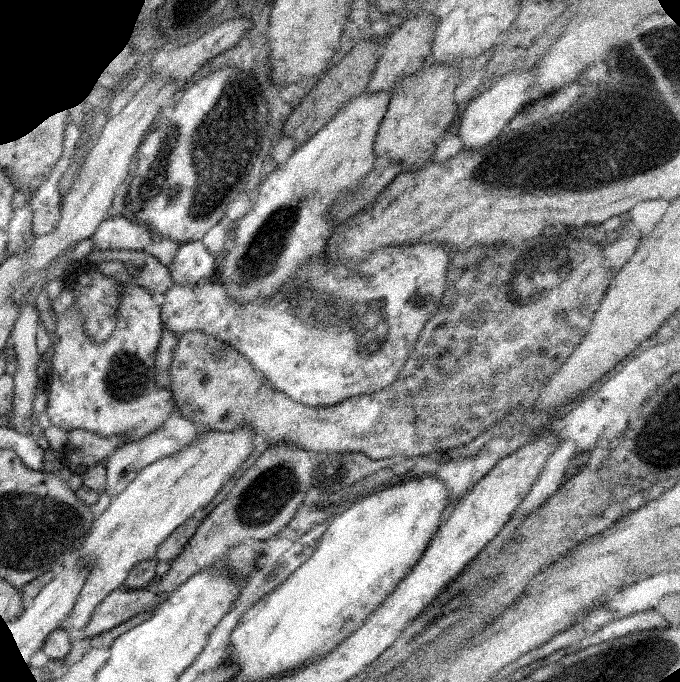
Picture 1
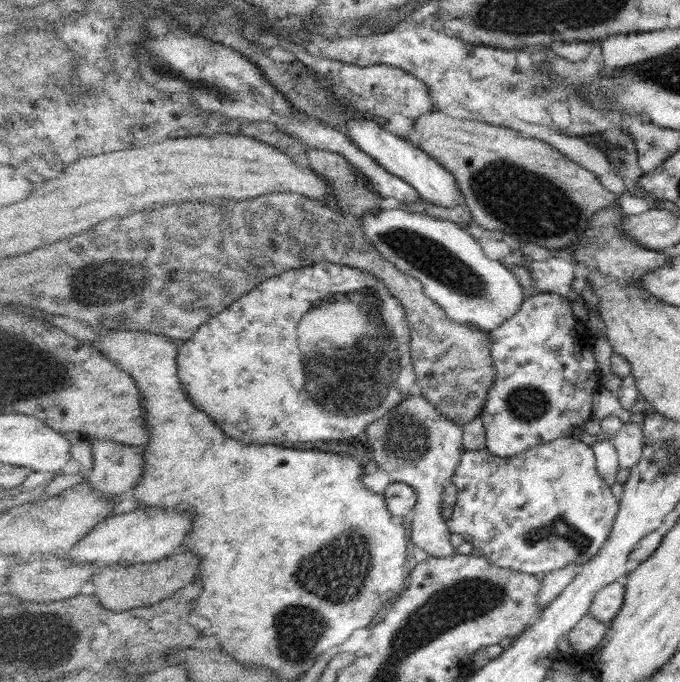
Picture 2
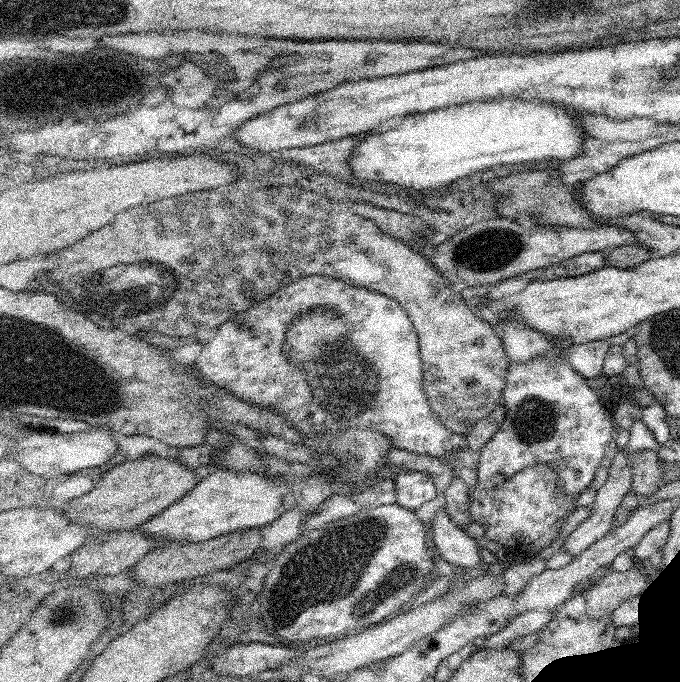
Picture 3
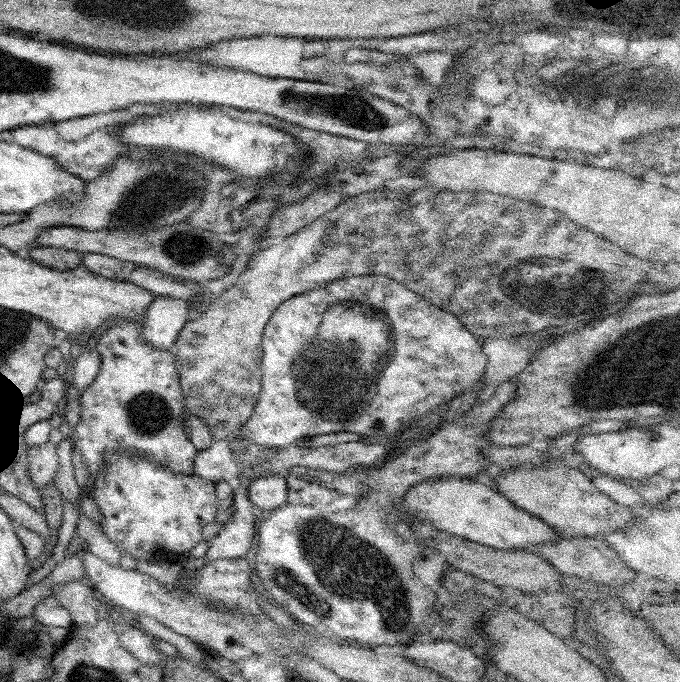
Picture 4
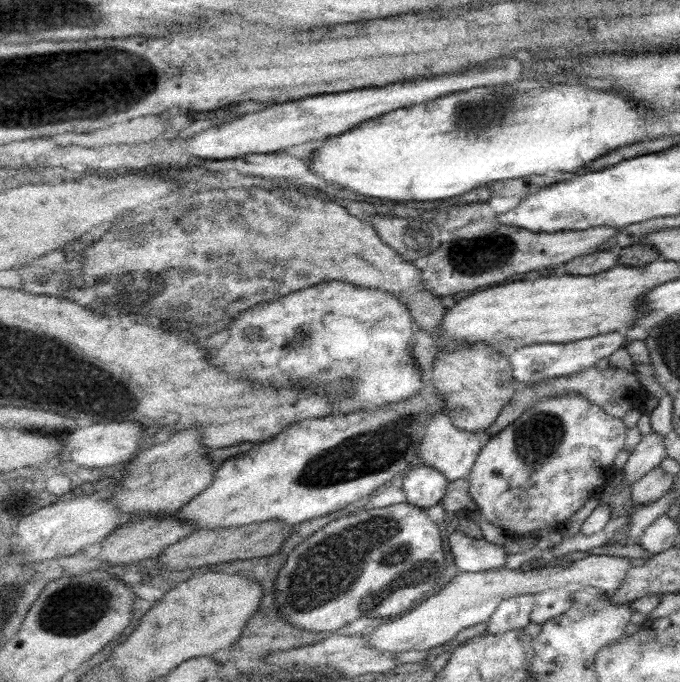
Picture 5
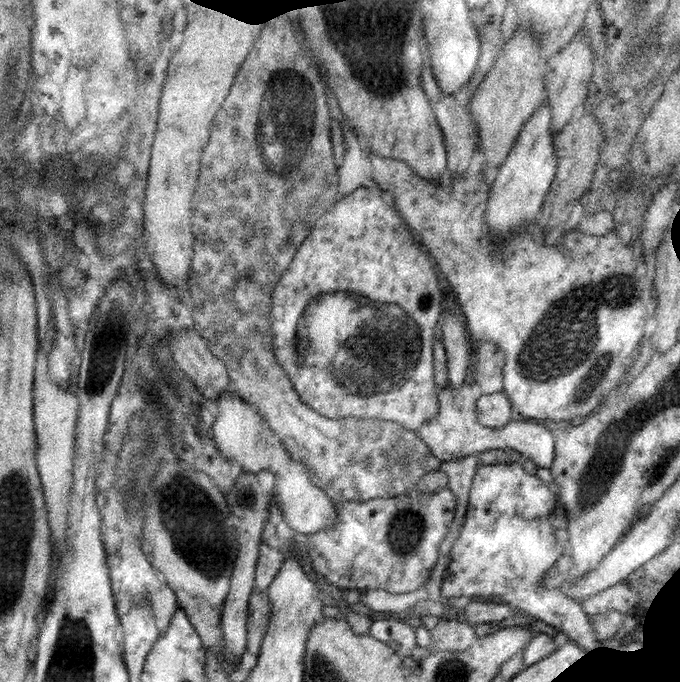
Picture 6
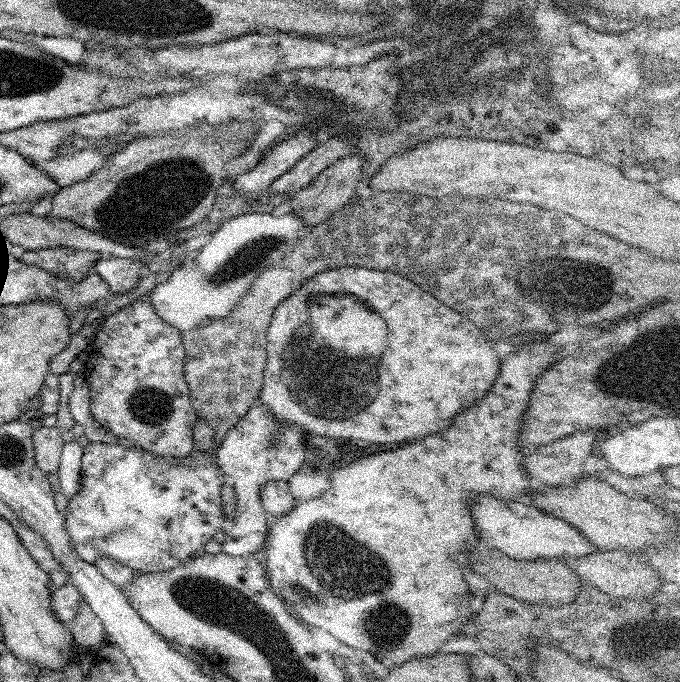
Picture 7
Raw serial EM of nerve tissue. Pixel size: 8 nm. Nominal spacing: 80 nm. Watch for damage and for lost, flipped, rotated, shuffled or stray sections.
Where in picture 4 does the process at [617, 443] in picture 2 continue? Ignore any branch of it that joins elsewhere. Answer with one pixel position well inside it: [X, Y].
[43, 460]

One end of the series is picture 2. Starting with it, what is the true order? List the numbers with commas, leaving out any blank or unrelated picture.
2, 7, 6, 4, 3, 1, 5

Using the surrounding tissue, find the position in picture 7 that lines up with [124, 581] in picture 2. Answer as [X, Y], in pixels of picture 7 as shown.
[555, 581]

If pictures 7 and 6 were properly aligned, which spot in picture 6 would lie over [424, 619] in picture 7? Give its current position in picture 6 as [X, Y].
[619, 259]

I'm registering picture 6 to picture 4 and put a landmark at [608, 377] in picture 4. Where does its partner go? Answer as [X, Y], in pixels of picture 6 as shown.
[378, 73]

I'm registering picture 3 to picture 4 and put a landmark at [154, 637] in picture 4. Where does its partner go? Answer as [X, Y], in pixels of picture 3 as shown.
[525, 637]

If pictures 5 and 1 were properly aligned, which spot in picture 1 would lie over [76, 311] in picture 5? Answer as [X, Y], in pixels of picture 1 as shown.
[575, 221]

